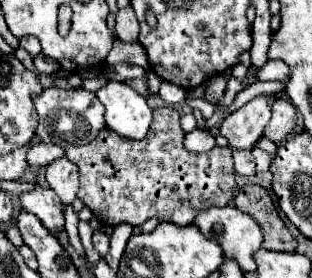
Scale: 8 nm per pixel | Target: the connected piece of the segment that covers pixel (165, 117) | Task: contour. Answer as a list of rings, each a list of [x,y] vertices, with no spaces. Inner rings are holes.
[[[155,108],[153,110],[153,122],[149,128],[149,134],[143,140],[129,140],[113,134],[109,128],[101,130],[97,138],[85,146],[79,148],[69,148],[65,154],[71,162],[79,166],[79,192],[77,198],[83,200],[87,208],[95,214],[95,218],[103,226],[117,226],[117,224],[131,224],[131,226],[141,226],[145,220],[153,218],[153,214],[161,214],[161,220],[165,222],[175,222],[179,226],[187,226],[195,220],[199,210],[211,208],[211,206],[225,206],[229,204],[233,192],[231,188],[235,186],[235,170],[233,170],[233,156],[229,148],[213,148],[205,154],[195,154],[185,150],[183,138],[185,132],[181,130],[179,122],[181,114],[171,108]]]

